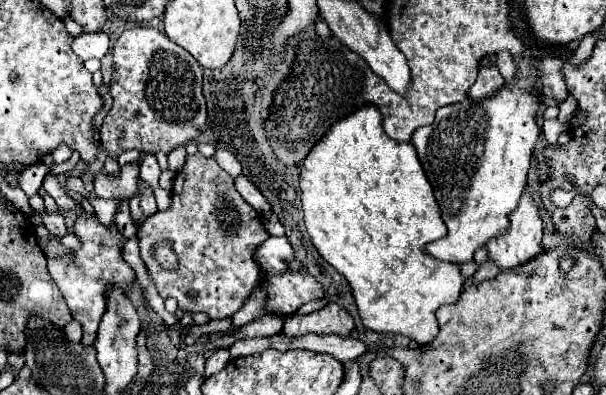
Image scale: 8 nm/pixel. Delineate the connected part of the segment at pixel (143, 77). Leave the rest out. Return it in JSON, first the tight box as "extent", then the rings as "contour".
{"extent":[99,28,207,158],"contour":[[[127,28],[113,46],[113,78],[111,78],[111,96],[113,108],[107,112],[99,132],[101,146],[105,148],[109,158],[117,158],[125,150],[139,150],[141,154],[169,154],[173,148],[183,146],[197,136],[201,136],[207,128],[207,104],[201,90],[203,84],[203,68],[201,64],[181,46],[171,42],[157,28]]]}

